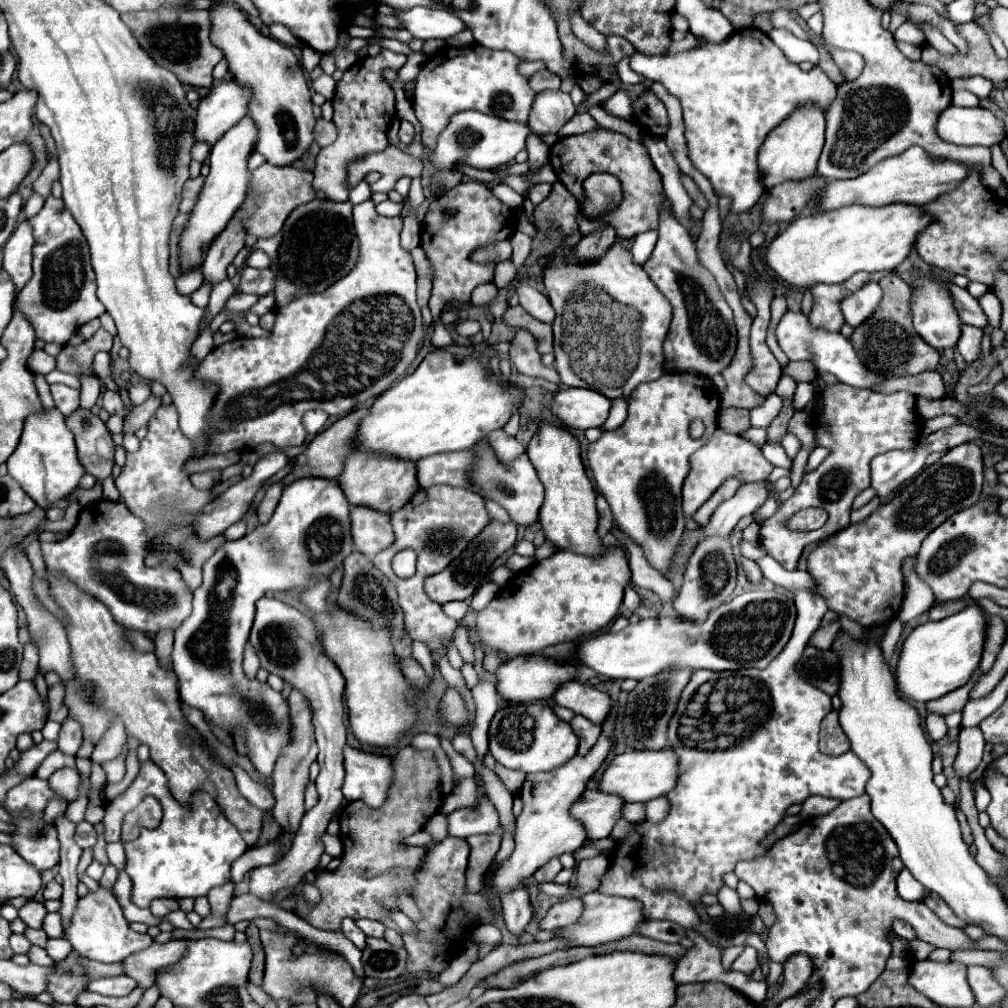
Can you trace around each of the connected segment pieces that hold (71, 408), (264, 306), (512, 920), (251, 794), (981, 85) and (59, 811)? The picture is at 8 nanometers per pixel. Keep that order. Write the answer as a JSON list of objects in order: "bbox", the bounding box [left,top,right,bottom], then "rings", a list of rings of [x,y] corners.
[{"bbox":[50,385,80,417],"rings":[[[52,385],[50,389],[52,389],[52,397],[54,397],[54,403],[56,403],[56,409],[64,417],[72,415],[80,407],[78,389],[72,389],[72,387],[66,387],[66,385]]]},{"bbox":[250,293,276,315],"rings":[[[270,293],[270,295],[266,295],[266,297],[260,297],[260,301],[258,301],[250,311],[256,313],[256,315],[264,315],[264,313],[272,311],[274,305],[276,305],[276,297],[274,297],[274,293]]]},{"bbox":[502,887,532,935],"rings":[[[520,887],[520,889],[504,895],[504,899],[502,899],[502,915],[504,915],[506,927],[512,933],[520,935],[524,931],[524,927],[528,925],[528,921],[532,919],[532,903],[530,903],[528,889]]]},{"bbox":[230,765,274,809],"rings":[[[234,765],[234,767],[230,767],[230,769],[232,769],[234,777],[236,777],[238,791],[240,791],[254,807],[258,807],[258,809],[270,809],[270,807],[274,805],[274,795],[272,795],[270,789],[266,789],[266,787],[262,787],[260,783],[252,781],[250,775],[248,775],[244,769],[240,769],[238,765]]]},{"bbox":[952,77,992,99],"rings":[[[968,77],[968,79],[956,79],[952,81],[954,89],[968,89],[976,93],[980,99],[988,99],[988,93],[992,89],[992,81],[984,77]]]},{"bbox":[44,799,68,823],"rings":[[[53,799],[49,801],[44,810],[44,820],[47,823],[55,823],[56,819],[66,812],[68,804],[63,799]]]}]

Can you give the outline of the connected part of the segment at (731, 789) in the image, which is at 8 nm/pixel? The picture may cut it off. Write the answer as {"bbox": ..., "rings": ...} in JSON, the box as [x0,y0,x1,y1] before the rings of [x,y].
{"bbox":[598,557,870,1002],"rings":[[[762,557],[758,561],[762,573],[766,579],[770,579],[772,583],[776,583],[778,587],[784,587],[786,591],[790,591],[794,595],[794,603],[796,603],[796,625],[794,625],[794,631],[792,631],[792,637],[788,641],[788,645],[784,647],[784,651],[766,667],[766,669],[740,669],[740,671],[708,671],[708,669],[698,669],[692,673],[692,679],[690,683],[686,685],[686,689],[682,691],[682,697],[680,697],[680,703],[678,703],[678,709],[668,725],[668,743],[670,743],[670,749],[676,753],[678,757],[678,781],[676,781],[676,787],[672,791],[668,791],[668,801],[670,801],[670,811],[668,815],[660,821],[660,823],[652,823],[650,819],[642,819],[638,823],[632,823],[632,829],[628,831],[628,837],[622,837],[616,845],[616,851],[612,855],[612,861],[610,861],[610,867],[606,869],[606,873],[600,877],[600,885],[598,885],[598,891],[604,893],[604,895],[618,895],[618,897],[628,897],[628,899],[636,899],[642,903],[642,915],[644,915],[644,921],[648,919],[666,919],[666,921],[674,921],[674,923],[680,923],[682,927],[686,927],[687,937],[693,940],[694,946],[688,950],[688,953],[676,963],[674,967],[674,981],[680,985],[680,983],[696,983],[696,981],[722,981],[731,987],[734,987],[747,998],[753,1002],[760,1002],[766,998],[767,995],[767,984],[765,981],[753,980],[750,976],[737,971],[726,972],[723,969],[721,963],[721,951],[715,946],[707,942],[698,932],[692,929],[698,929],[700,925],[700,915],[696,911],[696,903],[702,899],[702,895],[706,893],[712,893],[716,895],[720,891],[720,887],[724,885],[722,881],[722,875],[724,873],[730,873],[734,871],[736,863],[738,861],[752,861],[756,857],[762,857],[768,847],[764,847],[762,843],[770,837],[770,833],[776,829],[776,825],[786,817],[786,811],[790,805],[794,803],[804,803],[804,799],[808,795],[814,795],[814,793],[822,793],[822,797],[834,797],[834,799],[840,799],[840,801],[846,801],[846,799],[852,799],[852,797],[858,797],[864,793],[864,787],[870,779],[870,773],[868,773],[868,767],[852,753],[848,751],[846,755],[840,755],[840,757],[830,757],[830,755],[824,755],[818,751],[818,727],[820,727],[820,721],[832,711],[832,703],[830,703],[830,695],[824,695],[822,691],[818,691],[816,687],[812,687],[810,683],[802,681],[794,669],[796,661],[800,659],[804,647],[808,645],[808,639],[810,635],[816,631],[816,627],[820,625],[820,619],[822,615],[828,611],[826,607],[826,601],[824,597],[814,589],[816,583],[812,583],[812,575],[808,571],[786,571],[782,569],[772,557]]]}

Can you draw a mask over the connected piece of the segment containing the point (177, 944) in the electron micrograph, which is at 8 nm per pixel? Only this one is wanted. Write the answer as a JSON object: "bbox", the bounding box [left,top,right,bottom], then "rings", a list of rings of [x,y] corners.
{"bbox":[124,939,186,989],"rings":[[[172,939],[168,943],[152,943],[152,947],[136,955],[130,955],[128,961],[124,961],[124,973],[148,989],[154,983],[152,975],[160,967],[178,963],[184,957],[184,951],[186,951],[186,939],[180,939],[180,941]]]}

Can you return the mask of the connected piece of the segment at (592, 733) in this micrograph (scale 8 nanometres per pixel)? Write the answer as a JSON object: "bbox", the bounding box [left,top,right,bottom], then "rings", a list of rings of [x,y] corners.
{"bbox":[570,715,600,753],"rings":[[[574,715],[574,719],[570,721],[570,727],[572,727],[572,731],[576,733],[576,737],[580,741],[578,753],[586,753],[596,743],[596,739],[600,735],[600,727],[596,723],[588,721],[582,715]]]}

